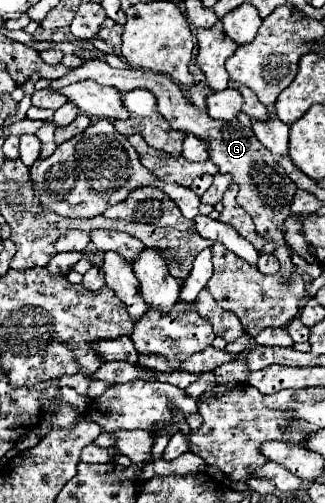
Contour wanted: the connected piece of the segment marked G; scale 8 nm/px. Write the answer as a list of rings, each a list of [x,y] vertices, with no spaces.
[[[92,59],[92,61],[84,61],[80,67],[72,69],[68,75],[50,81],[48,89],[62,89],[70,83],[78,83],[84,79],[92,79],[100,85],[112,85],[118,87],[120,91],[132,91],[132,89],[148,89],[156,95],[158,99],[158,113],[170,123],[170,127],[174,127],[176,131],[184,131],[190,133],[198,139],[206,139],[208,145],[208,153],[210,153],[210,161],[218,165],[220,173],[228,173],[234,177],[234,183],[240,187],[238,191],[238,205],[244,207],[248,211],[248,215],[252,217],[256,231],[266,237],[266,239],[274,239],[278,243],[274,255],[280,261],[280,273],[284,277],[290,275],[290,271],[294,271],[294,265],[290,261],[290,249],[284,245],[282,241],[282,229],[280,223],[290,215],[290,203],[294,199],[296,193],[296,185],[290,181],[290,177],[282,171],[282,167],[278,167],[278,163],[274,161],[274,157],[270,155],[270,151],[266,151],[252,129],[244,127],[238,119],[232,121],[216,121],[210,119],[210,115],[206,111],[198,111],[182,93],[182,89],[172,83],[166,75],[160,73],[152,73],[152,71],[144,71],[144,69],[114,69],[110,67],[106,61],[100,59]]]

